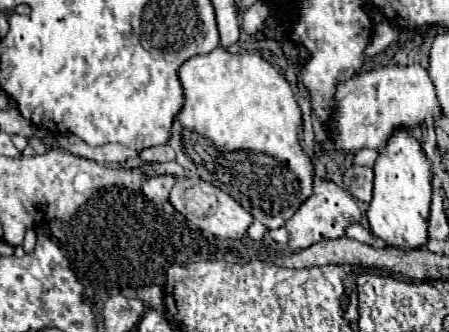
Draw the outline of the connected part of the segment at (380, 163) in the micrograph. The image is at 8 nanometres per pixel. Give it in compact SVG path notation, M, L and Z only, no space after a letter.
M396 128L374 162L374 198L366 210L370 230L388 246L412 250L428 242L426 220L432 198L432 164L408 128Z

